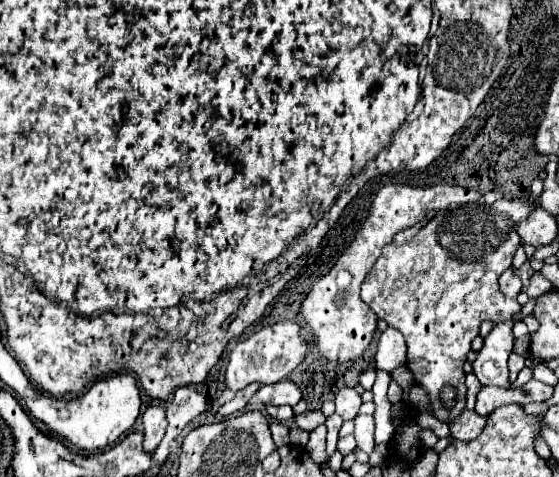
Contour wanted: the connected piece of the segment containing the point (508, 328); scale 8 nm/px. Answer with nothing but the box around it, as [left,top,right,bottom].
[472,299,538,389]

